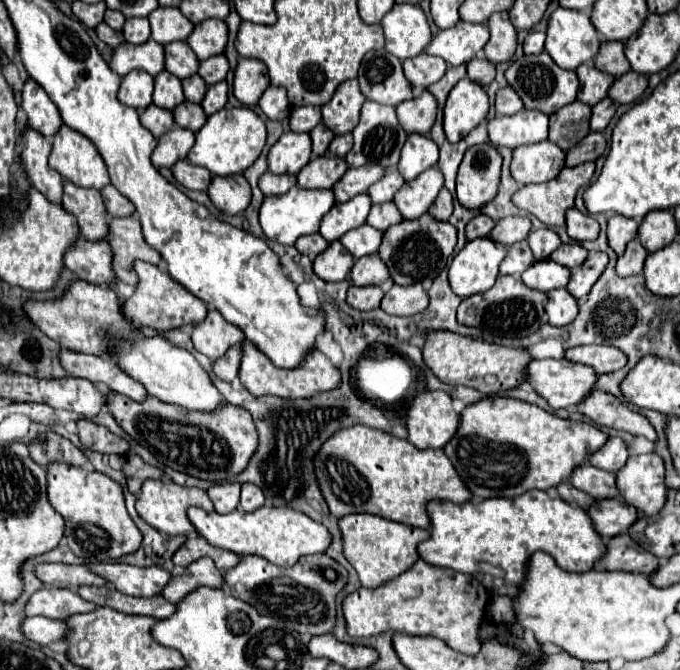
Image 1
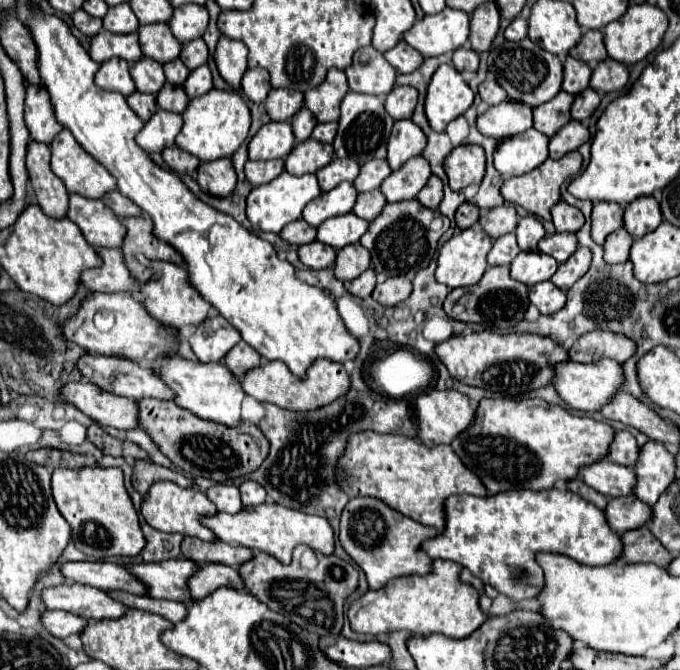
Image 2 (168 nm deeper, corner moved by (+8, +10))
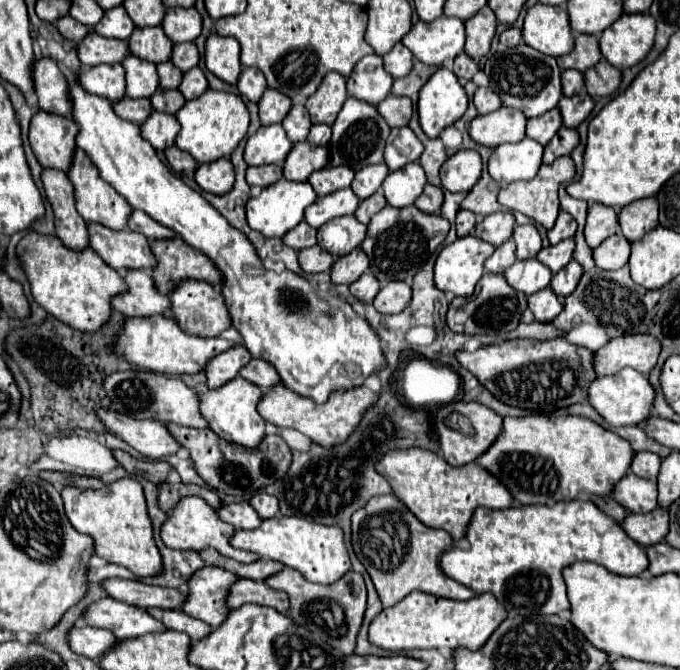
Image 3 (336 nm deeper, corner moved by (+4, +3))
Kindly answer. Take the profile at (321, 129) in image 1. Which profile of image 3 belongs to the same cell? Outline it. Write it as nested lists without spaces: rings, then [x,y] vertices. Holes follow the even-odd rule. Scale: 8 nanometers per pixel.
[[[292,104],[290,112],[288,112],[288,114],[286,114],[286,118],[282,120],[282,126],[286,128],[288,138],[296,144],[296,142],[306,140],[306,136],[308,136],[308,132],[310,132],[310,126],[312,126],[312,122],[310,122],[310,116],[308,116],[308,112],[306,112],[306,108],[304,108],[304,106]]]

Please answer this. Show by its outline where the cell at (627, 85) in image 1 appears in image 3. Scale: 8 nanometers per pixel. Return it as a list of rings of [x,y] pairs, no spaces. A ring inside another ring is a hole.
[[[600,60],[596,66],[584,72],[584,86],[592,98],[614,94],[620,86],[620,80],[622,80],[620,70],[608,64],[606,60]]]

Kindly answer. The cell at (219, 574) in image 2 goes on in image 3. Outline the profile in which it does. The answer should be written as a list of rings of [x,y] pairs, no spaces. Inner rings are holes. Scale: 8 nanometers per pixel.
[[[240,578],[238,582],[234,582],[234,588],[230,590],[230,596],[228,596],[228,606],[232,610],[240,608],[242,604],[272,606],[282,614],[288,614],[288,610],[290,610],[290,602],[288,602],[286,592],[274,590],[274,588],[266,586],[264,582],[246,580],[246,578]]]

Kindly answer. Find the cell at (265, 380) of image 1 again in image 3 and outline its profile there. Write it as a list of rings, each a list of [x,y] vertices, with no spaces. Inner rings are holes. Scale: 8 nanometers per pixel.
[[[278,384],[270,392],[264,394],[262,404],[258,404],[258,412],[264,418],[264,422],[270,422],[280,428],[294,428],[310,436],[312,442],[324,448],[334,448],[338,444],[344,444],[354,434],[354,430],[358,428],[362,420],[362,414],[372,404],[376,404],[376,400],[378,396],[366,386],[362,386],[362,388],[352,388],[350,392],[338,392],[338,396],[330,396],[326,404],[314,404],[314,400],[306,400],[290,392],[288,388],[284,388],[284,384]]]

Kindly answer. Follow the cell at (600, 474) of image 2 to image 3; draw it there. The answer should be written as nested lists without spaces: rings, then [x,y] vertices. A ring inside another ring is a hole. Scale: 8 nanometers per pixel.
[[[628,472],[612,492],[612,498],[634,514],[652,512],[658,506],[658,488],[652,480],[642,480]]]

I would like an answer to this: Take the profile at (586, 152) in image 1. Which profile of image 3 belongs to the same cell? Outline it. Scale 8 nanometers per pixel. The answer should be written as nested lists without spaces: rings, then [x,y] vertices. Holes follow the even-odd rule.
[[[562,126],[556,136],[544,146],[544,156],[542,156],[542,162],[550,164],[554,162],[558,156],[566,156],[570,154],[576,146],[578,146],[580,138],[578,138],[578,132],[574,128],[566,128]]]

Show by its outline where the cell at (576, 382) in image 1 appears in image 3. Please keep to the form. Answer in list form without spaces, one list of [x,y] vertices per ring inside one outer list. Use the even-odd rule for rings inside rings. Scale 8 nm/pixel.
[[[624,368],[622,372],[614,376],[602,376],[596,378],[590,386],[590,404],[600,412],[600,416],[612,424],[612,426],[638,426],[644,420],[652,418],[652,408],[654,408],[654,398],[656,392],[648,378],[642,372],[636,372],[632,368]]]

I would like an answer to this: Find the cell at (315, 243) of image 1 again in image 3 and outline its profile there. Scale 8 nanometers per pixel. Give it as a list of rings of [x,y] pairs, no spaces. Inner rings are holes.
[[[302,220],[296,228],[286,232],[286,236],[282,240],[286,246],[290,246],[294,250],[304,250],[310,246],[316,246],[316,230]]]

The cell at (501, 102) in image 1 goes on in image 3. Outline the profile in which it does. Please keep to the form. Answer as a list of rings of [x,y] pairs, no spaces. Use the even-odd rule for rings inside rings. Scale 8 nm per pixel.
[[[476,88],[474,92],[474,106],[478,110],[478,114],[488,114],[488,112],[494,112],[500,104],[498,100],[498,94],[490,88]]]

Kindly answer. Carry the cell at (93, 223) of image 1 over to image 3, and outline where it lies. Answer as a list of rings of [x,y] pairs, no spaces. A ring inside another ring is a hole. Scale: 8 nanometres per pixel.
[[[88,224],[90,246],[98,256],[110,264],[114,270],[152,270],[156,268],[156,258],[152,254],[150,242],[146,236],[122,230],[110,232],[98,224]]]

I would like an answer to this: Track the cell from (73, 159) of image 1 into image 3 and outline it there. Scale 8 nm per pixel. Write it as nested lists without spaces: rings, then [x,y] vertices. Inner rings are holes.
[[[80,148],[74,154],[74,162],[72,162],[72,168],[68,170],[68,178],[72,180],[74,190],[76,190],[76,208],[86,222],[96,222],[110,230],[122,230],[128,226],[132,206],[106,180],[100,178],[98,168],[92,164],[92,160],[86,156],[86,152],[82,152]]]

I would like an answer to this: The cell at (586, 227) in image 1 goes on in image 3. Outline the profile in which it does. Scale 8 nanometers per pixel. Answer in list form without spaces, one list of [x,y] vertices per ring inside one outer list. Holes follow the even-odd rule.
[[[560,212],[558,214],[558,220],[554,224],[552,230],[548,230],[548,240],[550,244],[558,244],[560,240],[566,240],[566,238],[572,238],[576,232],[576,224],[574,224],[574,218],[566,212]]]

